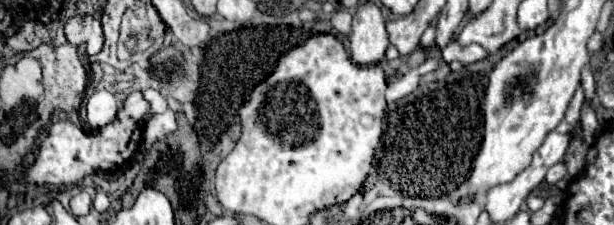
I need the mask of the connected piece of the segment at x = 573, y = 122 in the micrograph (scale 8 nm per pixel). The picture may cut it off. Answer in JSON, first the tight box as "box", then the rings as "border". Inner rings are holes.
{"box":[557,86,585,132],"border":[[[579,86],[577,92],[575,92],[575,96],[573,96],[573,100],[569,102],[569,108],[565,112],[565,118],[557,126],[557,132],[569,132],[569,130],[573,130],[577,126],[577,120],[579,120],[583,102],[585,102],[585,92],[583,92],[583,86]]]}

